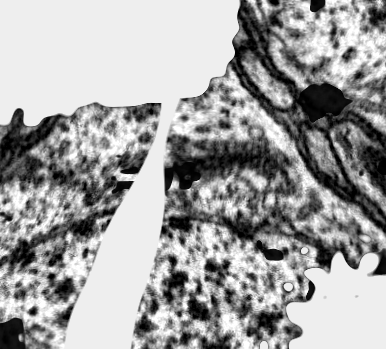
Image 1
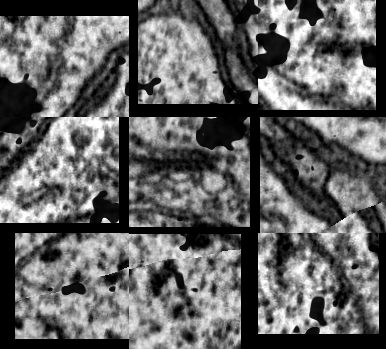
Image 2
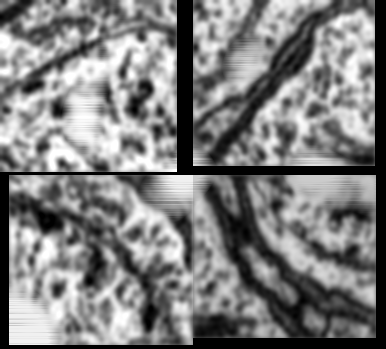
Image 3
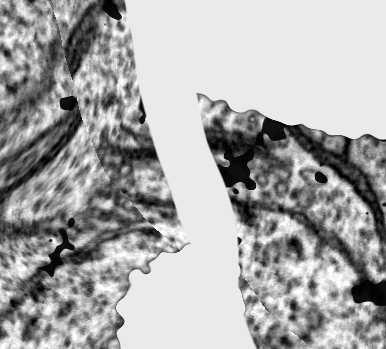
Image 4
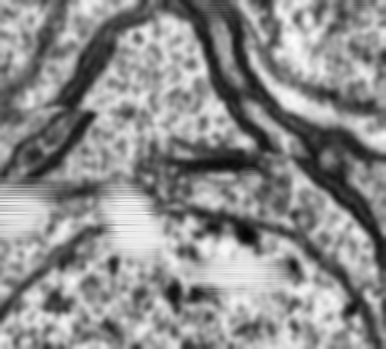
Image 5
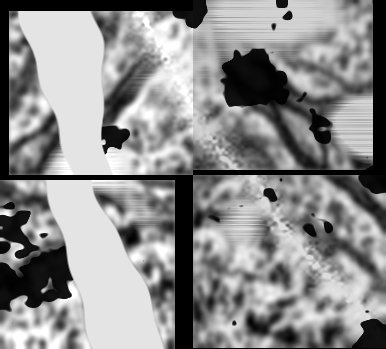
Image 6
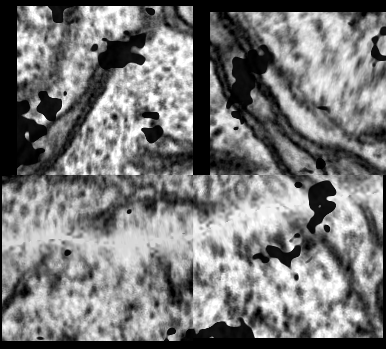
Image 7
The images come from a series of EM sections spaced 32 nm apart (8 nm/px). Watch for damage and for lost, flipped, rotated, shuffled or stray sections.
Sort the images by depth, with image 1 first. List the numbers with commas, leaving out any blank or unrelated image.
1, 6, 7, 4, 5, 3, 2

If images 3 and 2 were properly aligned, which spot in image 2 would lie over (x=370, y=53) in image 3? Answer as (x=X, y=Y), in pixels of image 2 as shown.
(x=184, y=55)

